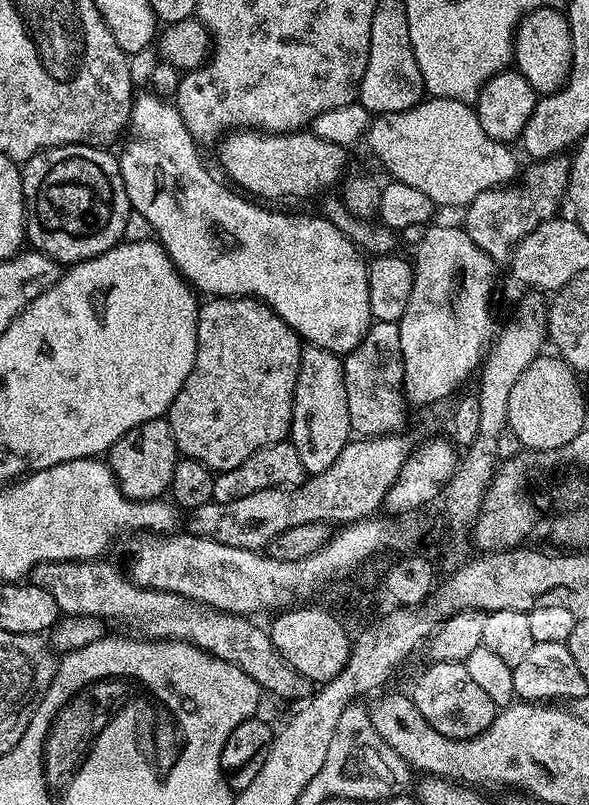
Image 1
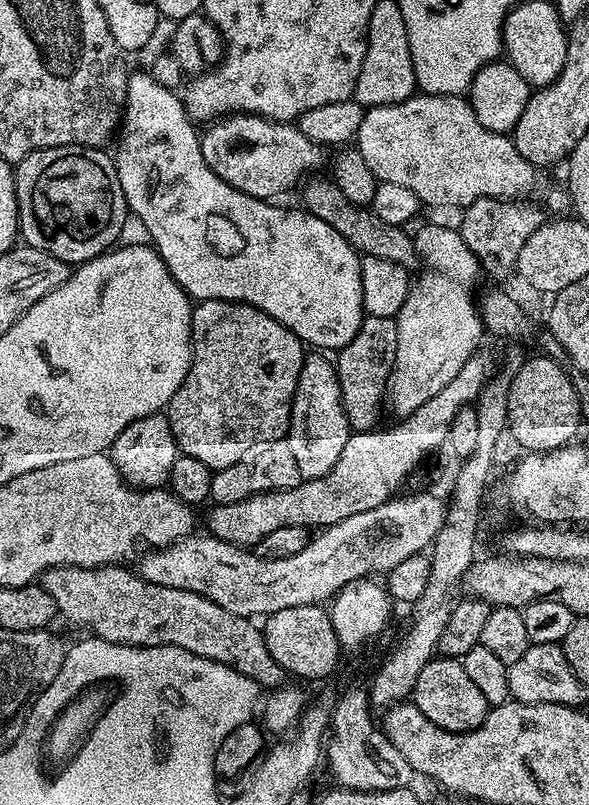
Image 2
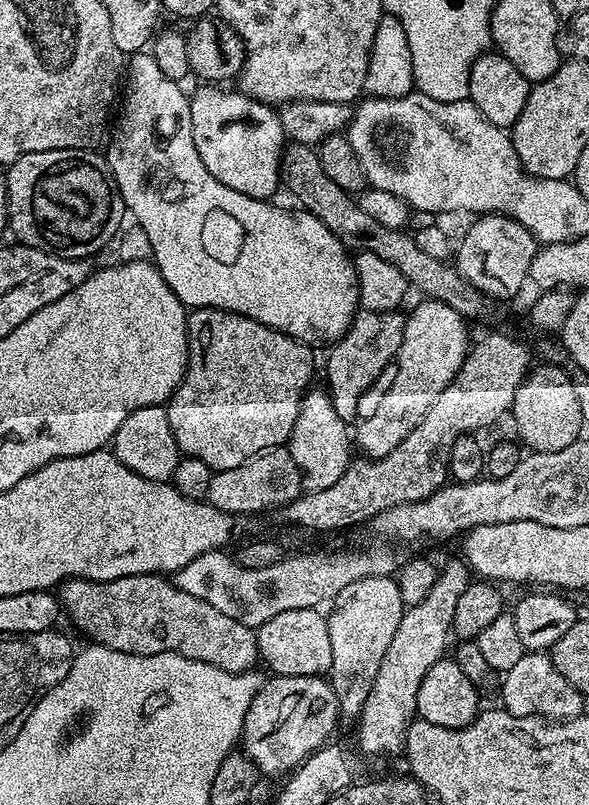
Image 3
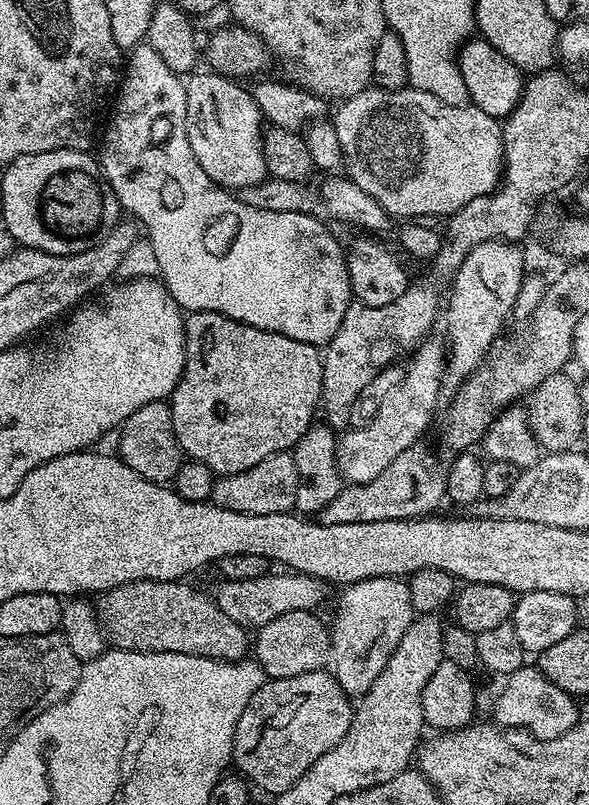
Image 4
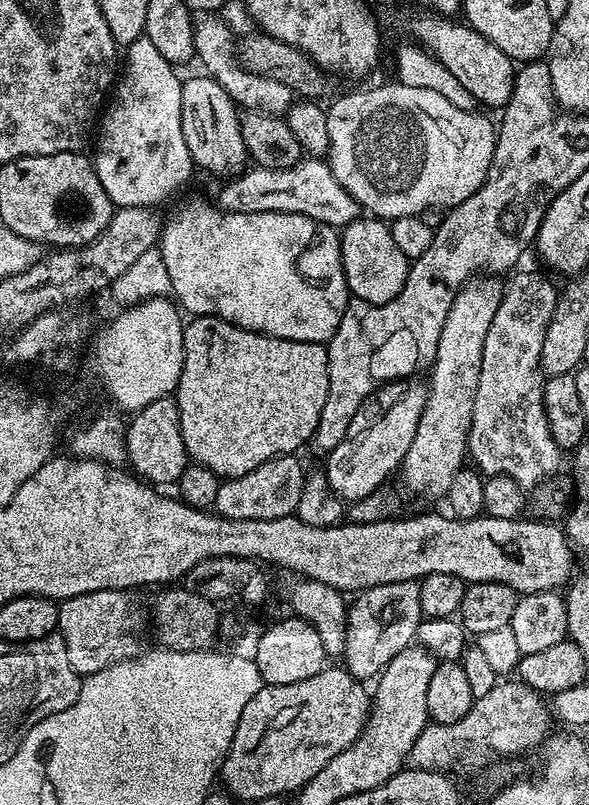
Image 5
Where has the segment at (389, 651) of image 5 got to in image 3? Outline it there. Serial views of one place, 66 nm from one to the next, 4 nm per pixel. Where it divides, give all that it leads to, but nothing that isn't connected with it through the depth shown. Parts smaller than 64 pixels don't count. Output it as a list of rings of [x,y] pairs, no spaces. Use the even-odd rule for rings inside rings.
[[[392,576],[358,578],[358,582],[350,582],[342,594],[332,599],[327,613],[332,654],[330,683],[338,698],[341,717],[359,717],[362,706],[366,706],[374,678],[378,678],[378,670],[382,670],[382,658],[386,658],[386,650],[405,611],[400,587]]]

